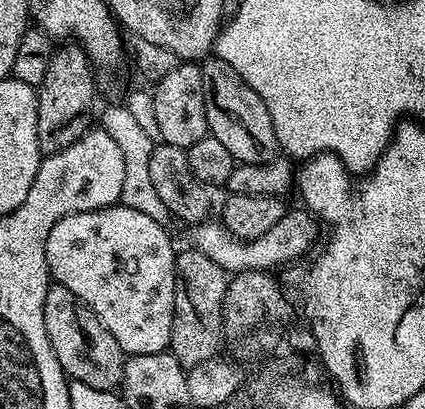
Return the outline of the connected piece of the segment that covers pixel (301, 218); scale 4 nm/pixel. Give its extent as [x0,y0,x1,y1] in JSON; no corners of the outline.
[192,208,320,276]

